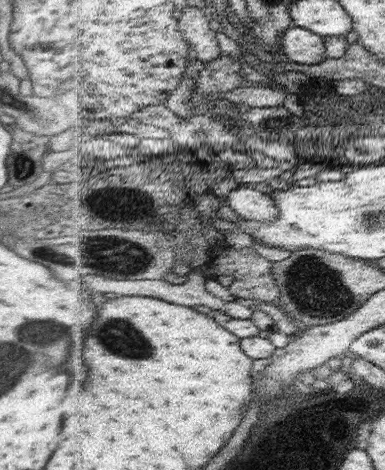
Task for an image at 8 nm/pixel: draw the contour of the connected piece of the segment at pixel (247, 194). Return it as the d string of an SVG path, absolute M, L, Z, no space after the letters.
M250 187L236 188L228 195L229 204L243 219L254 219L262 223L280 221L280 208L274 201L273 194L264 193Z

